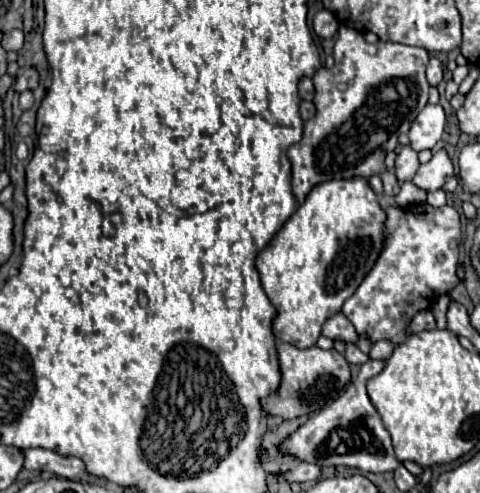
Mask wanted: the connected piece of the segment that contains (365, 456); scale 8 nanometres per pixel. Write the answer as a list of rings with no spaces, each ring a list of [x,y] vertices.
[[[368,360],[362,364],[358,378],[338,396],[330,406],[322,408],[312,416],[304,426],[300,426],[290,438],[282,442],[282,450],[318,466],[350,466],[360,468],[362,472],[388,472],[396,470],[400,462],[394,456],[388,430],[382,426],[382,420],[368,400],[366,382],[368,378],[380,374],[384,360]]]

